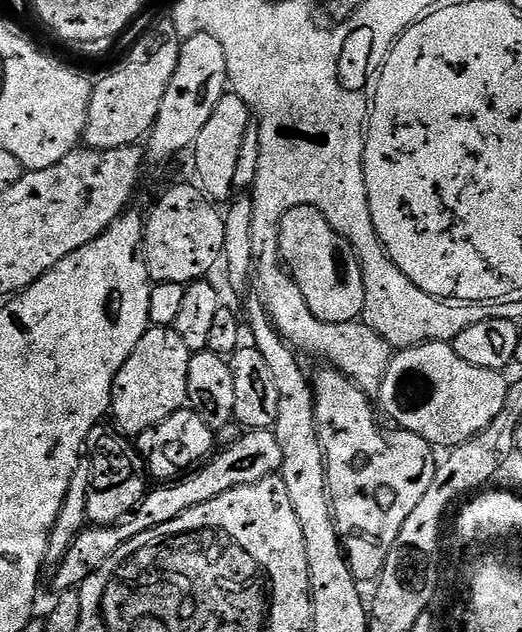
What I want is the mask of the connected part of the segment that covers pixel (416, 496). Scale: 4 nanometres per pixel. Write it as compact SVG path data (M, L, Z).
M326 370L319 376L314 376L313 386L319 440L327 458L327 489L331 492L331 507L335 511L335 524L339 530L339 538L343 540L347 563L360 584L367 585L370 579L371 582L378 580L397 541L397 533L401 533L401 525L405 525L405 517L413 513L417 501L425 497L425 489L433 485L437 460L434 457L434 447L421 436L402 429L382 431L375 420L376 404L372 396L342 371Z

